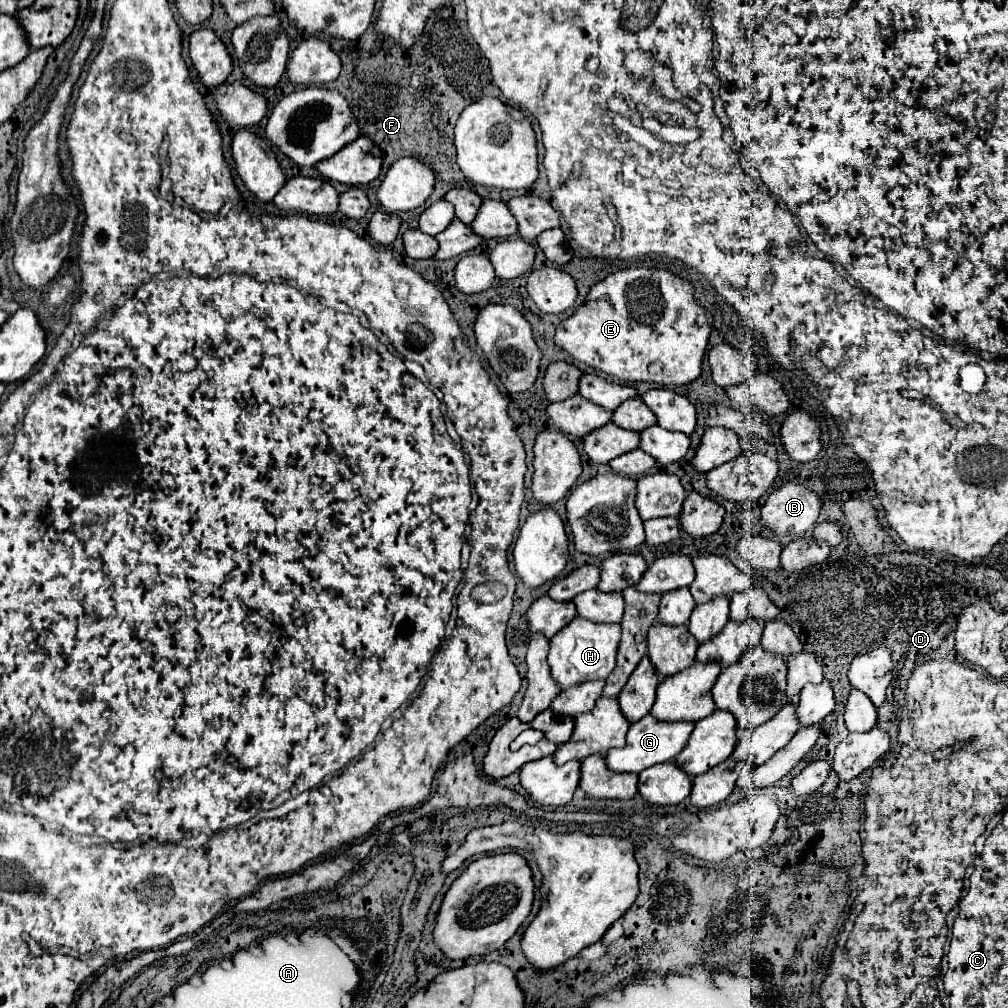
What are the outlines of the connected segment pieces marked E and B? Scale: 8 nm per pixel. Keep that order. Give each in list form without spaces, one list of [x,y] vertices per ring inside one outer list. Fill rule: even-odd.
[[[624,269],[590,287],[586,301],[558,325],[556,345],[568,351],[576,361],[612,375],[622,383],[650,381],[664,387],[686,385],[698,379],[702,373],[702,359],[712,331],[710,317],[712,315],[702,305],[698,305],[694,287],[678,275],[666,269]]]
[[[786,483],[770,493],[766,505],[762,507],[762,525],[768,527],[778,539],[784,539],[788,533],[804,535],[804,531],[808,531],[816,523],[818,515],[820,515],[820,497],[814,491],[802,487],[800,483]]]

